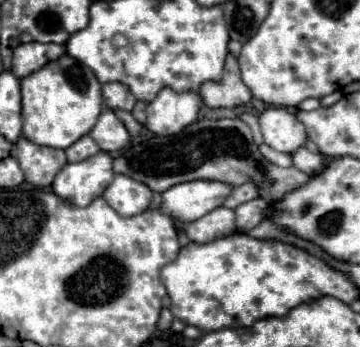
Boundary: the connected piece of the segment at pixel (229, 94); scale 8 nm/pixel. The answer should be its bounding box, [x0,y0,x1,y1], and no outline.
[199,53,251,107]

